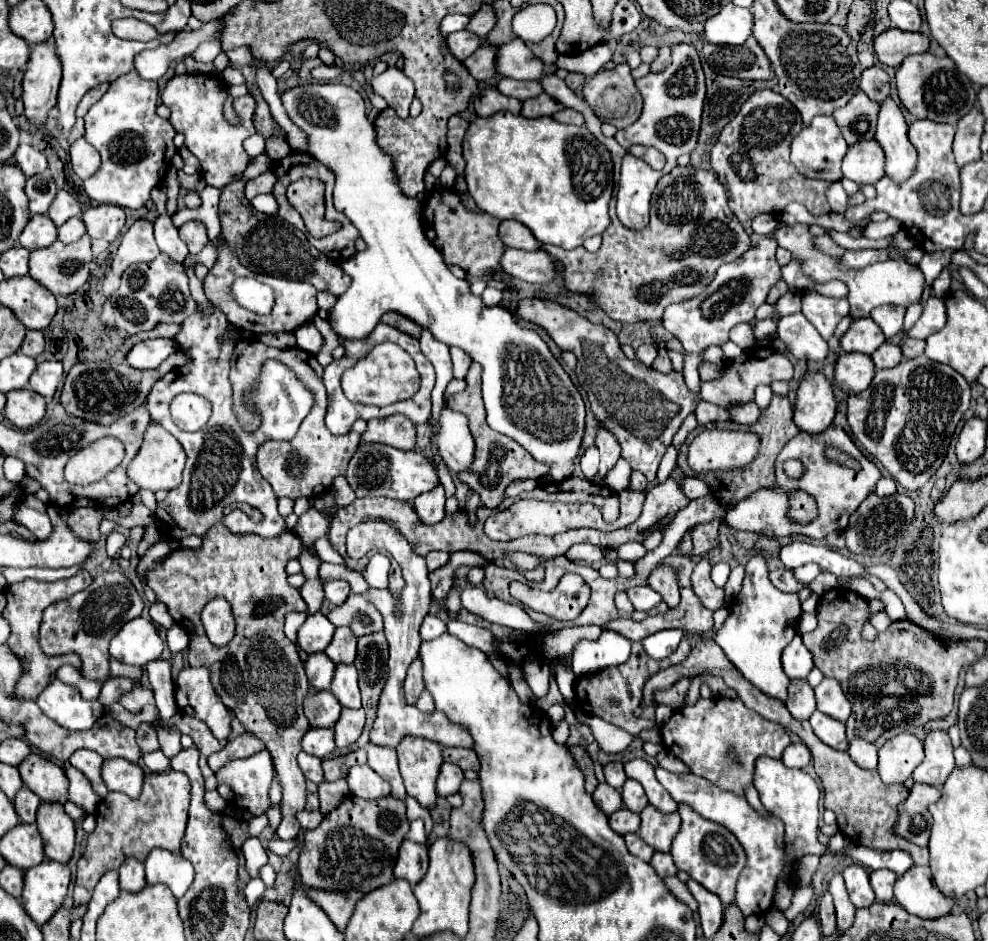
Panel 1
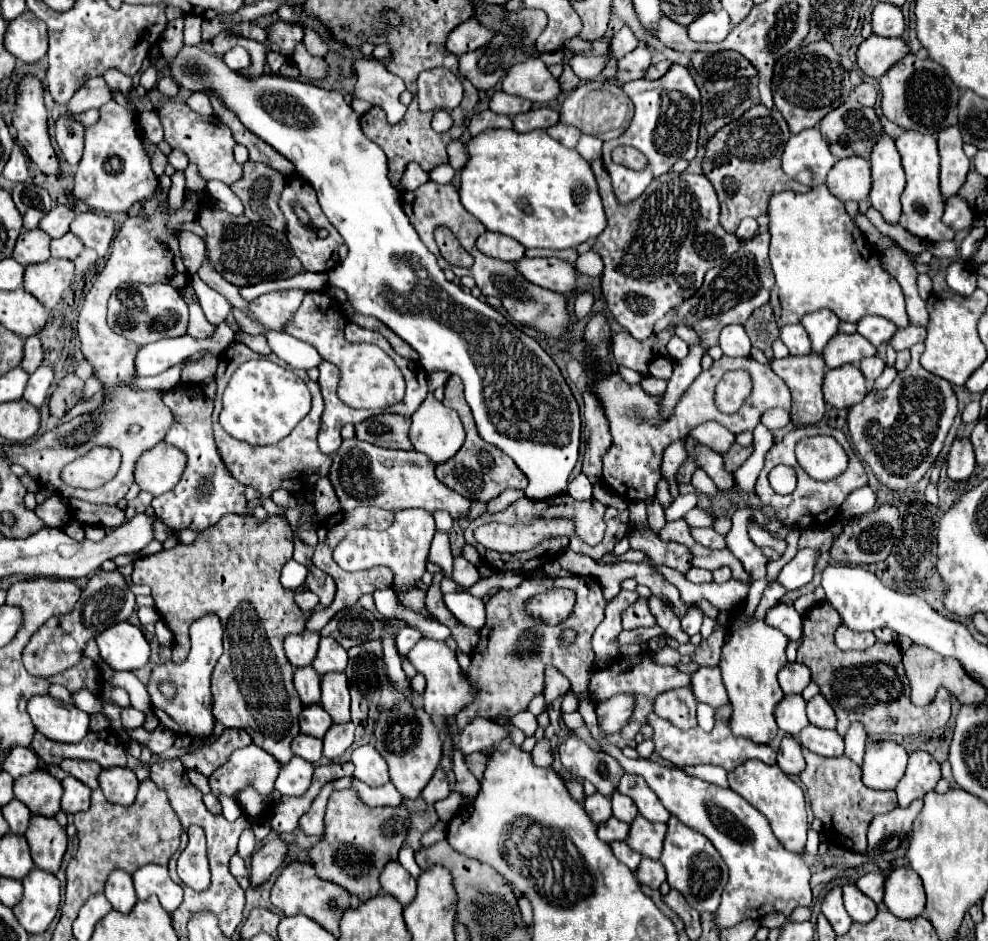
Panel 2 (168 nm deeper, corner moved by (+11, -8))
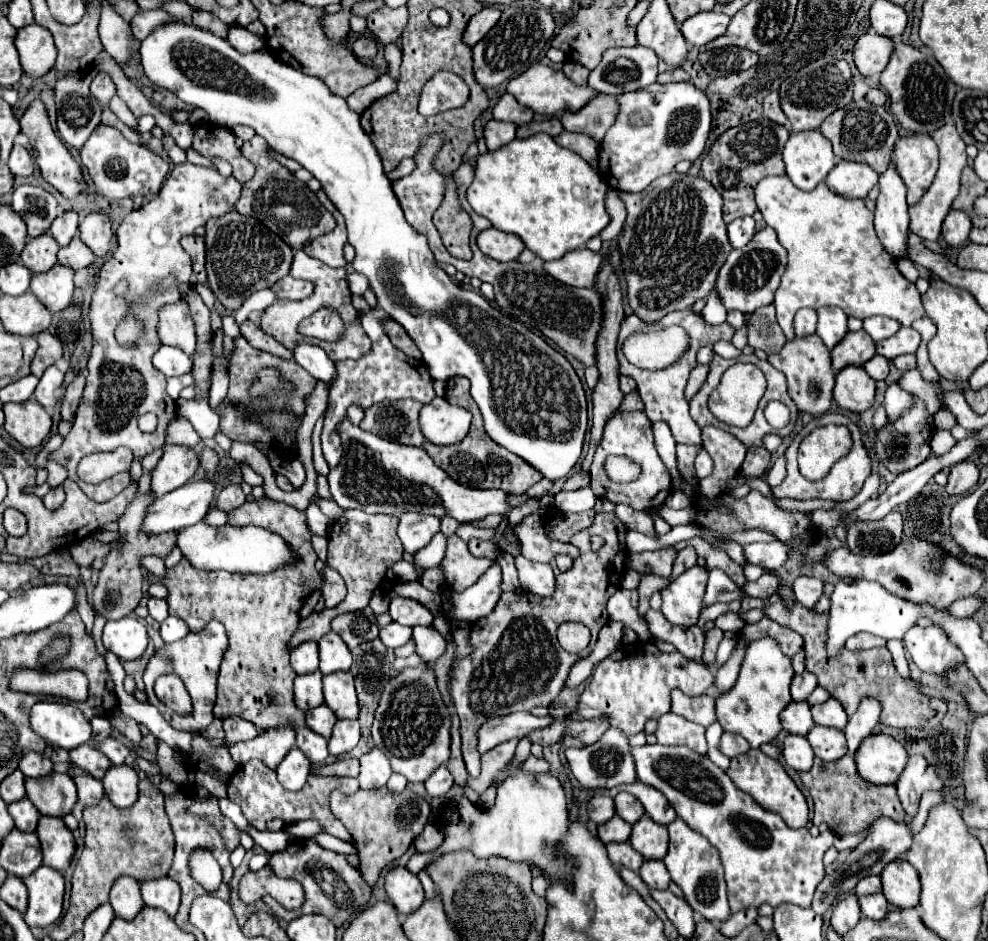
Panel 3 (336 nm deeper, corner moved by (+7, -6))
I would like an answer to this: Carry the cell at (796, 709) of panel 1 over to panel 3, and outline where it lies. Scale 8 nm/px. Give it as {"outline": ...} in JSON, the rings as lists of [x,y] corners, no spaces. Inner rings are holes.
{"outline":[[[791,702],[783,712],[781,712],[781,724],[785,730],[791,734],[805,736],[813,728],[813,718],[807,702]]]}

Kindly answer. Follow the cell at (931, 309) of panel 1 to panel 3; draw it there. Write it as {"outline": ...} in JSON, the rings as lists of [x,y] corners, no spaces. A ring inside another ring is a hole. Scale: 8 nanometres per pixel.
{"outline":[[[901,328],[897,334],[893,334],[887,340],[877,342],[877,354],[893,360],[901,354],[915,354],[917,346],[921,342],[921,336],[913,328]]]}

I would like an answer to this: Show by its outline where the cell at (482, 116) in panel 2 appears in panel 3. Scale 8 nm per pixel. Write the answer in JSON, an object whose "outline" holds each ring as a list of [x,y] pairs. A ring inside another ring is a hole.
{"outline":[[[489,120],[483,128],[483,138],[487,142],[489,150],[497,150],[501,148],[501,144],[507,144],[509,140],[515,138],[515,124],[503,122],[503,120]]]}

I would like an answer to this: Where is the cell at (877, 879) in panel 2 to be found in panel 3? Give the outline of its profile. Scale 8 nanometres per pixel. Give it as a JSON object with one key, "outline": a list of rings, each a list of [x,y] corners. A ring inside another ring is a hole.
{"outline":[[[865,876],[865,878],[859,880],[855,892],[857,892],[857,896],[877,894],[877,892],[881,892],[881,888],[883,888],[883,884],[881,884],[881,878],[879,876]]]}

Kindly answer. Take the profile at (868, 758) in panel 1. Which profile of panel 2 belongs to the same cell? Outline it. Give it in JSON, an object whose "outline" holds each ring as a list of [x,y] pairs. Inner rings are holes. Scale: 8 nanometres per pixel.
{"outline":[[[853,722],[843,738],[845,738],[845,756],[861,766],[863,752],[865,752],[865,742],[867,742],[867,732],[865,732],[863,724]]]}

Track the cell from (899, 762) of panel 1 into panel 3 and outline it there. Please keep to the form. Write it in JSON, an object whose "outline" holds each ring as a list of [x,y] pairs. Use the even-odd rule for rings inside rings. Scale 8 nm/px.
{"outline":[[[871,734],[855,752],[857,772],[871,784],[895,784],[907,764],[905,748],[885,734]]]}

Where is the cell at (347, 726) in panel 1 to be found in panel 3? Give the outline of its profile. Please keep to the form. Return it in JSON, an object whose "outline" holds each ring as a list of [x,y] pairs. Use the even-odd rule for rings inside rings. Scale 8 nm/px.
{"outline":[[[337,720],[333,726],[333,734],[329,738],[329,754],[331,756],[341,756],[351,752],[357,742],[359,742],[361,730],[357,720]]]}

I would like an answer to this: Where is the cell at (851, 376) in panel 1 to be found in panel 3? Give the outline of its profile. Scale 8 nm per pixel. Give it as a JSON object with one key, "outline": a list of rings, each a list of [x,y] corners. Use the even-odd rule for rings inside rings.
{"outline":[[[845,366],[835,378],[833,398],[845,410],[863,412],[873,406],[875,382],[869,378],[863,366]]]}

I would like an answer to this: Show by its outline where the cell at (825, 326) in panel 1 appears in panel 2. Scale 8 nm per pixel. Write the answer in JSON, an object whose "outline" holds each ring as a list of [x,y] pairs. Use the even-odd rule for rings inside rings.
{"outline":[[[817,310],[817,312],[805,314],[805,318],[801,320],[801,324],[803,324],[805,330],[809,332],[813,350],[815,350],[817,354],[821,354],[823,348],[825,348],[825,344],[837,334],[839,322],[841,322],[841,320],[839,320],[833,312],[829,312],[829,310]]]}

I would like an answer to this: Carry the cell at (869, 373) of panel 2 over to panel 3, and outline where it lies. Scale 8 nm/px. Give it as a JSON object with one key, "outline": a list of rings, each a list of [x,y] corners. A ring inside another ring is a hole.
{"outline":[[[875,354],[869,362],[863,364],[863,368],[867,370],[867,374],[873,378],[873,380],[885,380],[887,374],[889,374],[889,362],[885,356],[881,354]]]}

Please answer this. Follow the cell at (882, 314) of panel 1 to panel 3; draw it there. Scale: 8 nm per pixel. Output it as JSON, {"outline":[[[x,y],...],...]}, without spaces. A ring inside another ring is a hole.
{"outline":[[[871,316],[871,318],[865,318],[863,320],[863,330],[875,340],[875,342],[881,342],[889,336],[893,336],[901,326],[891,320],[891,318],[885,318],[885,316]]]}

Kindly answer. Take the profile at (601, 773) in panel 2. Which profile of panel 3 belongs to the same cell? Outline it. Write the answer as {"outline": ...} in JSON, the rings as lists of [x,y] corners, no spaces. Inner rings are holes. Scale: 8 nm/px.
{"outline":[[[609,728],[603,738],[591,746],[585,748],[567,748],[565,750],[569,768],[573,772],[573,776],[579,780],[579,784],[583,788],[613,788],[619,784],[629,784],[637,780],[635,774],[635,764],[633,758],[629,754],[629,744],[627,744],[627,736],[617,730],[617,728]]]}

